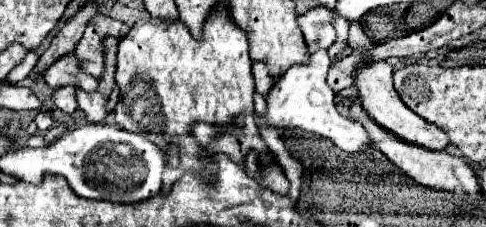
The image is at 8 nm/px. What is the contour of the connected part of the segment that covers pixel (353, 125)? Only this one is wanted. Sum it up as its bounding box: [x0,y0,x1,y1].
[264,52,376,154]

